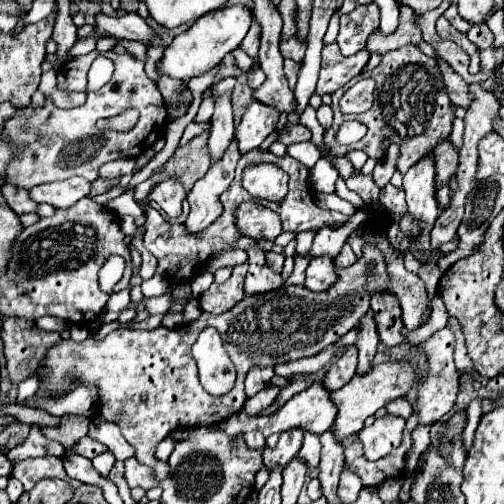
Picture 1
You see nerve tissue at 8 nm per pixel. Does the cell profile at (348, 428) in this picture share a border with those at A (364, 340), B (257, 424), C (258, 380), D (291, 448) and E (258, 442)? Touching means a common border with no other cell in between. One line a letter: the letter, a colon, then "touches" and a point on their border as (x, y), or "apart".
A: touches (366, 371)
B: touches (336, 408)
C: apart
D: apart
E: apart

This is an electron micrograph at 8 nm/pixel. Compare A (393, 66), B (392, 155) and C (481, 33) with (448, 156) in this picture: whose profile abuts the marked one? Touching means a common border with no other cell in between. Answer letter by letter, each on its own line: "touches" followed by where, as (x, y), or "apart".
A: touches (439, 141)
B: apart
C: apart

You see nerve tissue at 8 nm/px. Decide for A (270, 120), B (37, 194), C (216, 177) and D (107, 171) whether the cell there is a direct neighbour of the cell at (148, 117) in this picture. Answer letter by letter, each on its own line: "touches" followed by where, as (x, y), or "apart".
A: apart
B: touches (61, 180)
C: apart
D: touches (112, 160)

